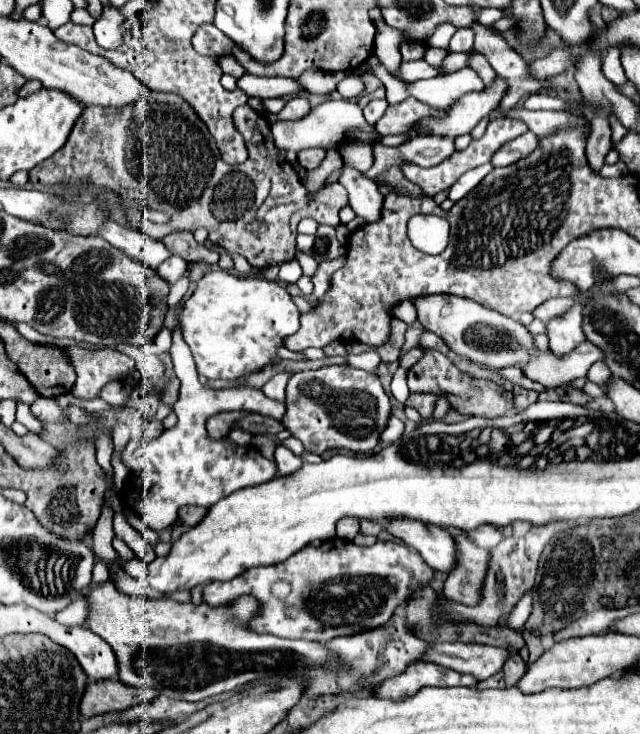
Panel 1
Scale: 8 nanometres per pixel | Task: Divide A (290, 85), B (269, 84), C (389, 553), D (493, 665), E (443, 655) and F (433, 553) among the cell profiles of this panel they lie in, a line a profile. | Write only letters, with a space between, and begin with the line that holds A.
A B
C
D E
F

